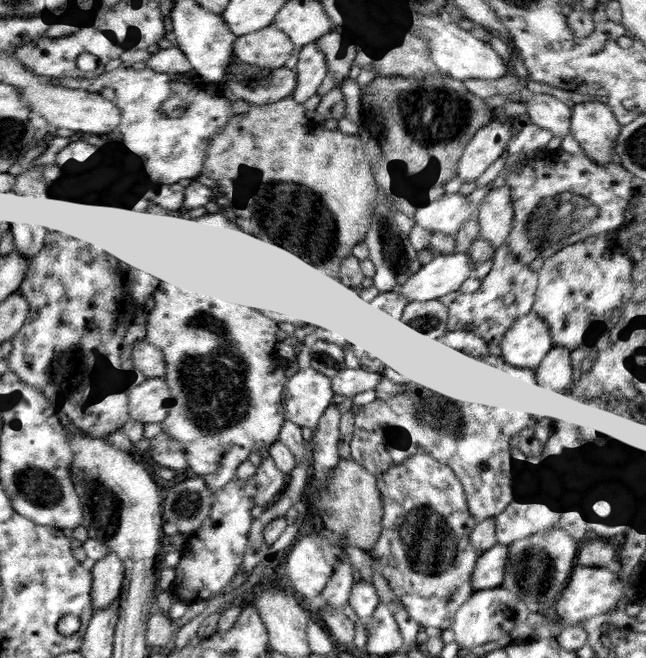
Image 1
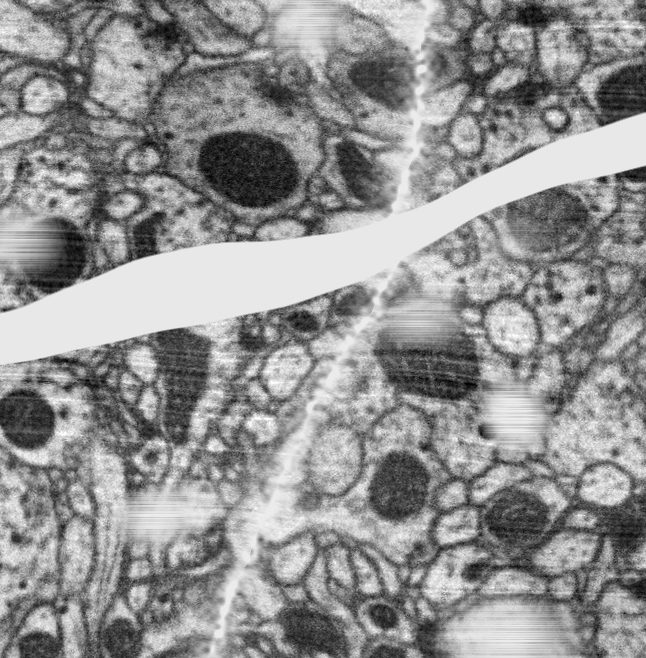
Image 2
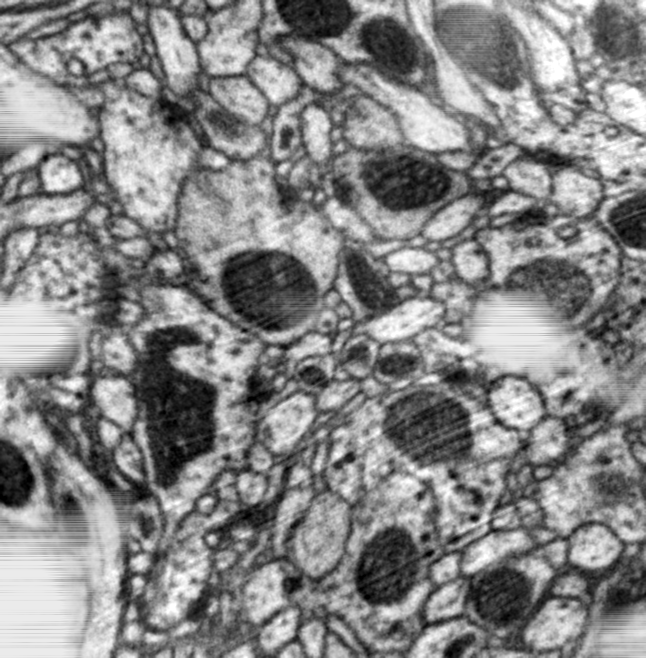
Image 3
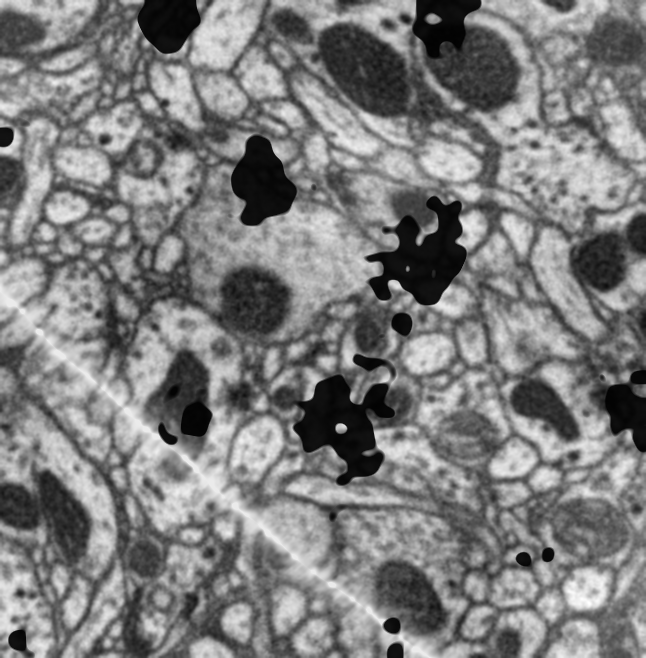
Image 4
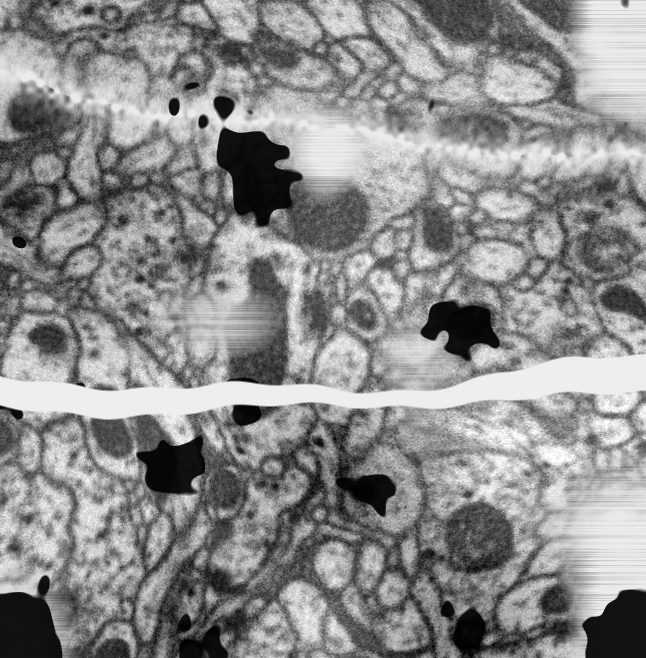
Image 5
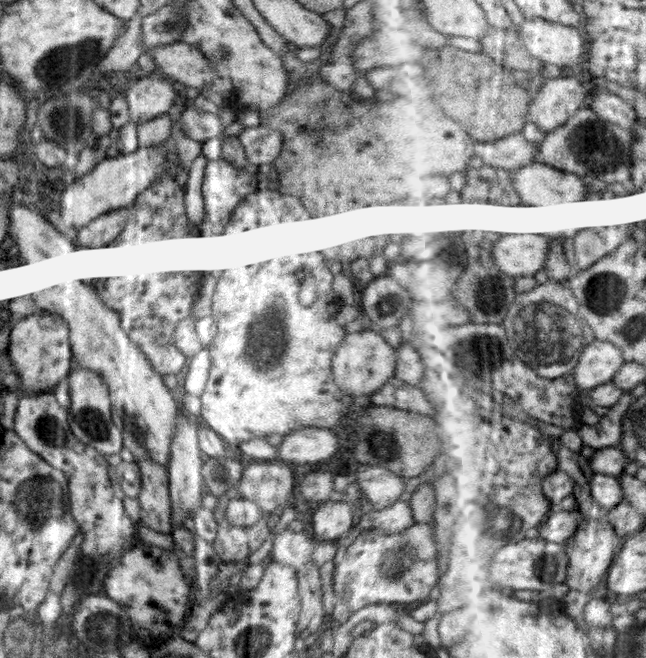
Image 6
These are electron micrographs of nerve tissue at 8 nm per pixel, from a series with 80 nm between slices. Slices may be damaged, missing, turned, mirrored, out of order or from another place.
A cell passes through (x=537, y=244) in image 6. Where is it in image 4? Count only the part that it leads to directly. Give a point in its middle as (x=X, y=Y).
(x=420, y=356)

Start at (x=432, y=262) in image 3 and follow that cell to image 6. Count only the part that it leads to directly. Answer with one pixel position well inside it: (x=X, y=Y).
(x=545, y=190)

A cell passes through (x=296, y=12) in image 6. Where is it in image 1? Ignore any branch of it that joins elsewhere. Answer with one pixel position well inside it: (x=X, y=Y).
(x=202, y=37)

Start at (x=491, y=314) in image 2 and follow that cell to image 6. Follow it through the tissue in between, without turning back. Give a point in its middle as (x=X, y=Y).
(x=598, y=363)

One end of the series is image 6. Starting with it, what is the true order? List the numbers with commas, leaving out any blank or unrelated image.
6, 4, 5, 1, 3, 2

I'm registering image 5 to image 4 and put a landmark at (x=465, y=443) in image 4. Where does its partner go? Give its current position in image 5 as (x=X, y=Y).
(x=565, y=347)

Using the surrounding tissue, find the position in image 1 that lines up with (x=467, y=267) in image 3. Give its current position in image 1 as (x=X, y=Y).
(x=488, y=212)

